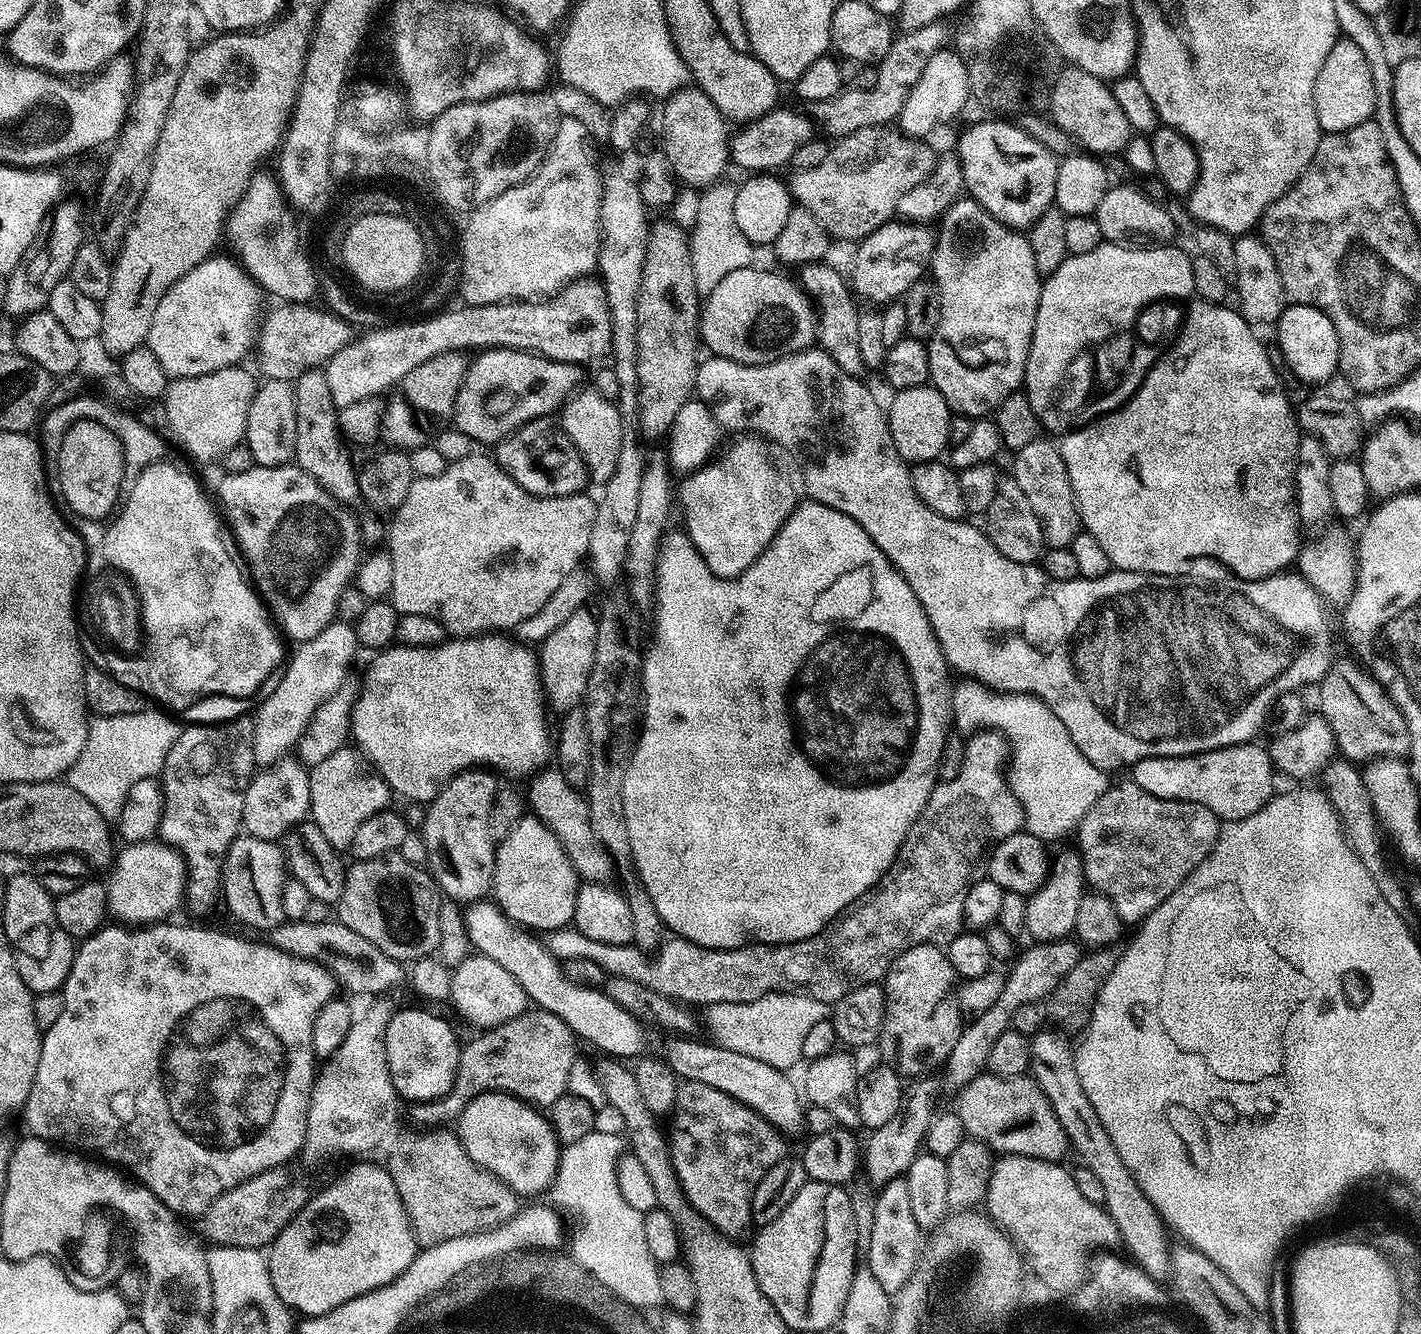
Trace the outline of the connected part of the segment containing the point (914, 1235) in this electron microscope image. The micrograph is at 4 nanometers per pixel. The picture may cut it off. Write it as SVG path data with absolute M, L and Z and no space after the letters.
M907 1179L891 1180L876 1193L874 1206L874 1231L870 1234L870 1254L866 1266L878 1278L882 1290L896 1293L905 1286L921 1263L920 1239L922 1233L918 1222L914 1222L914 1210L910 1210L910 1186Z

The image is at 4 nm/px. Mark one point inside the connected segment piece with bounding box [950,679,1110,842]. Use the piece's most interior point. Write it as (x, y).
(1056, 784)

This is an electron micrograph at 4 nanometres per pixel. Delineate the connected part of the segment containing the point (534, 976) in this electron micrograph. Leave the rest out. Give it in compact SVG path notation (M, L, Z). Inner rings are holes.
M491 899L471 901L463 909L463 916L471 947L486 958L494 958L509 974L514 974L518 986L526 990L529 1001L537 1009L560 1016L570 1026L572 1033L584 1040L608 1058L640 1058L645 1055L649 1029L636 1020L629 1012L622 1010L618 1002L608 996L607 991L596 986L575 984L566 974L566 968L545 947L535 940L529 929L515 924Z

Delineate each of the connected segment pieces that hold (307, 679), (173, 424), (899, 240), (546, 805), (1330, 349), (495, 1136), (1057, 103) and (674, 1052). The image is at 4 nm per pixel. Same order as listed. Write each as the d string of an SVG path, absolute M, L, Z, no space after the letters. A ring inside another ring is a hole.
M341 620L332 621L327 628L322 630L314 638L301 641L295 648L292 658L289 657L283 676L274 690L265 698L258 712L254 714L254 756L257 767L269 768L281 763L300 743L302 734L308 729L310 718L314 716L318 708L330 697L337 695L350 672L352 662L359 651L359 640L353 625Z
M244 366L173 379L162 397L171 435L180 439L194 459L219 461L226 450L244 440L246 418L257 387L258 380Z
M896 223L884 224L855 245L850 287L861 301L869 300L872 303L869 305L872 306L883 306L899 301L910 287L908 272L914 271L919 264L928 266L932 263L932 251L936 249L935 235L924 236L925 229L919 225Z
M552 766L537 771L528 782L526 804L531 815L537 816L552 831L554 838L558 838L566 858L570 858L570 866L574 866L577 877L584 882L607 881L607 876L610 876L610 861L598 838L594 838L587 802L581 789L575 788Z
M1288 304L1283 314L1274 325L1276 331L1275 347L1280 348L1286 366L1298 374L1298 378L1305 386L1324 386L1332 375L1337 375L1340 367L1340 343L1338 330L1334 330L1334 322L1322 314L1314 306Z
M483 1092L464 1107L455 1121L454 1131L460 1137L466 1154L470 1154L470 1158L474 1158L478 1166L490 1170L490 1174L497 1176L503 1184L509 1184L512 1191L521 1197L532 1196L543 1188L545 1191L556 1179L556 1167L560 1165L562 1146L556 1141L547 1115L541 1114L535 1107L514 1096L507 1096L504 1092Z
M1069 67L1060 73L1052 91L1051 116L1053 122L1070 139L1077 140L1084 147L1081 149L1085 153L1099 154L1101 157L1108 156L1111 152L1123 153L1124 147L1132 141L1134 135L1130 122L1126 122L1126 114L1122 114L1118 102L1114 102L1111 87L1080 68Z
M676 1034L669 1035L667 1039L661 1046L659 1055L681 1081L714 1086L714 1090L730 1094L730 1098L750 1106L785 1134L804 1128L805 1105L802 1103L801 1093L797 1085L795 1088L784 1077L787 1075L781 1069L766 1066L766 1062L758 1062L758 1058L750 1058L736 1050L726 1049L717 1042L703 1044L700 1040L692 1040L696 1038L681 1038Z

